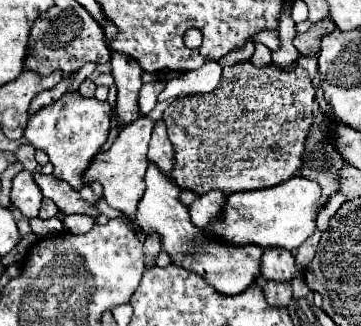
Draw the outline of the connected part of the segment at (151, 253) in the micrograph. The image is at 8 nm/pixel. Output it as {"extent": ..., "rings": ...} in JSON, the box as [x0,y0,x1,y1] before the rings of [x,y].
{"extent":[143,235,161,269],"rings":[[[147,235],[147,241],[143,243],[143,247],[145,247],[145,267],[149,269],[149,267],[155,267],[155,259],[157,259],[157,255],[159,255],[159,251],[161,251],[161,243],[159,243],[159,237],[157,235]]]}

